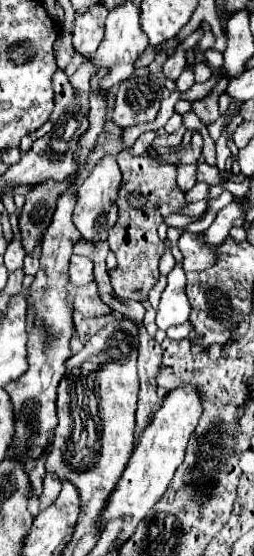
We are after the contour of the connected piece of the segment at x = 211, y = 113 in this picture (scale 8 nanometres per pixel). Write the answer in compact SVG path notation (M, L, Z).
M220 79L212 91L204 97L204 99L198 99L198 101L192 101L192 111L200 117L200 121L204 125L210 125L212 121L216 121L220 117L220 111L218 111L218 97L222 95L222 91L226 89L226 83L228 79Z

